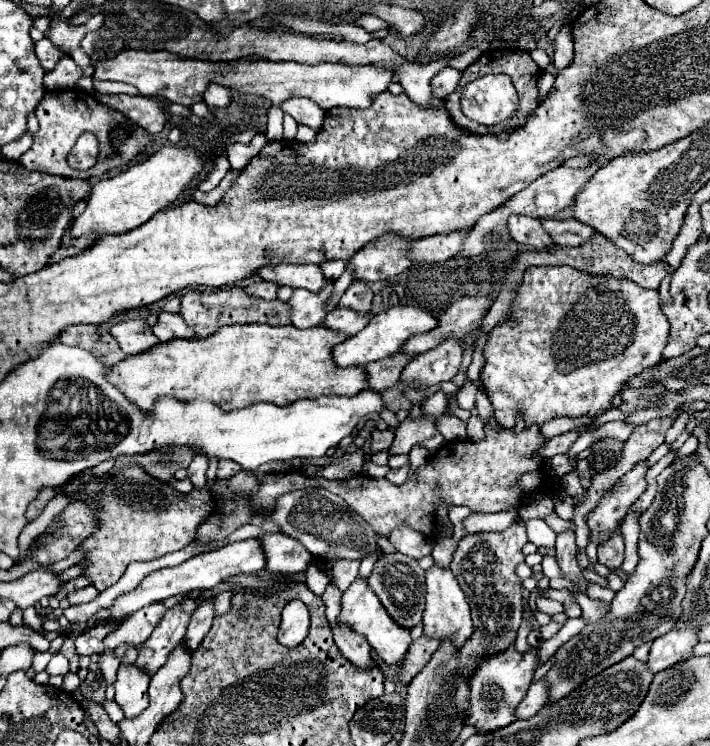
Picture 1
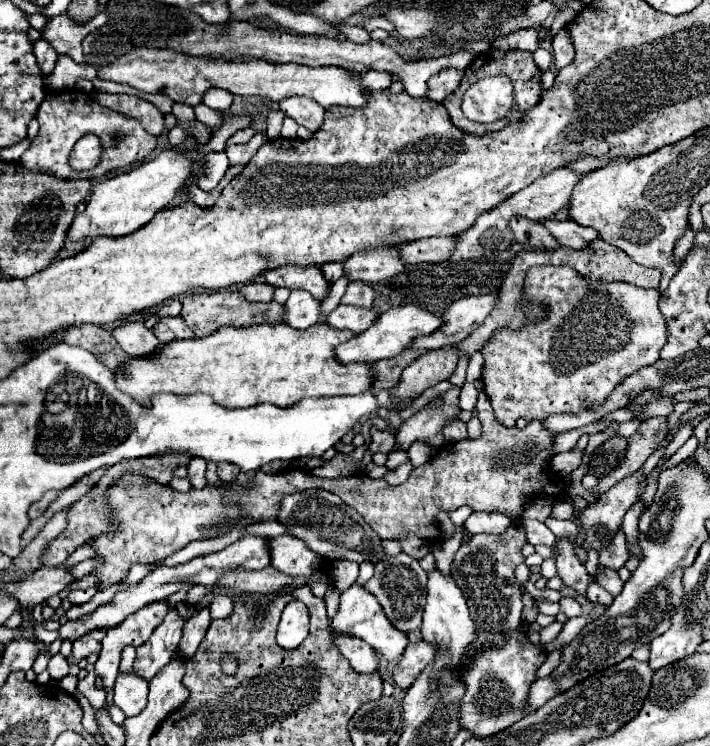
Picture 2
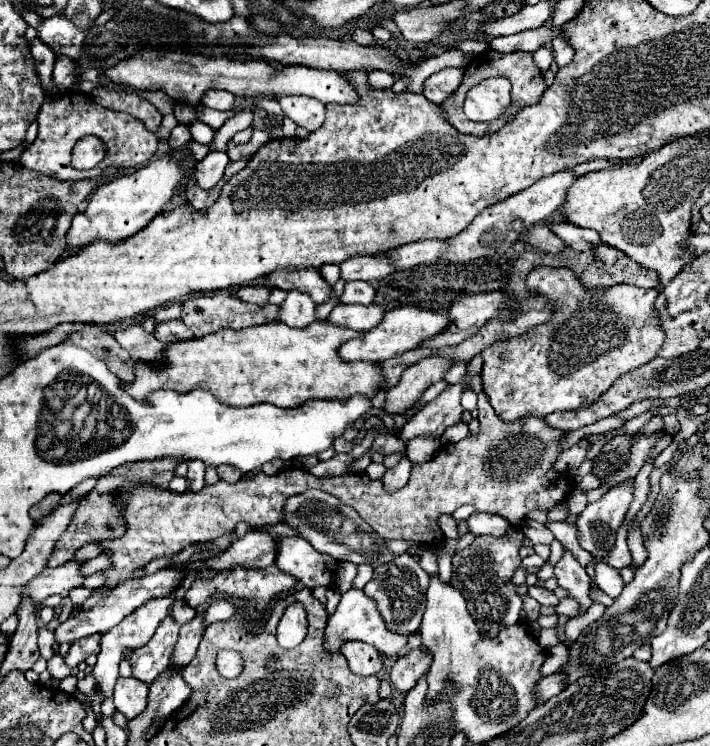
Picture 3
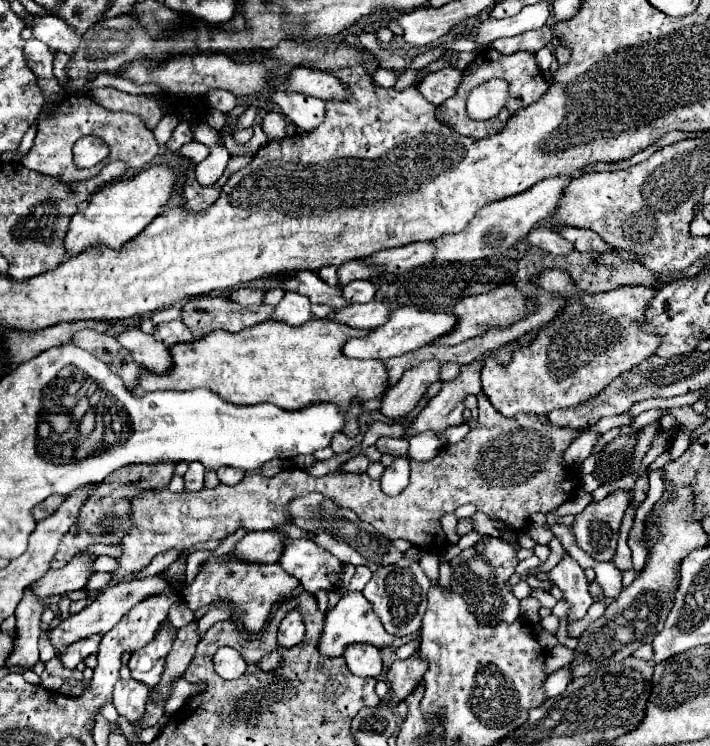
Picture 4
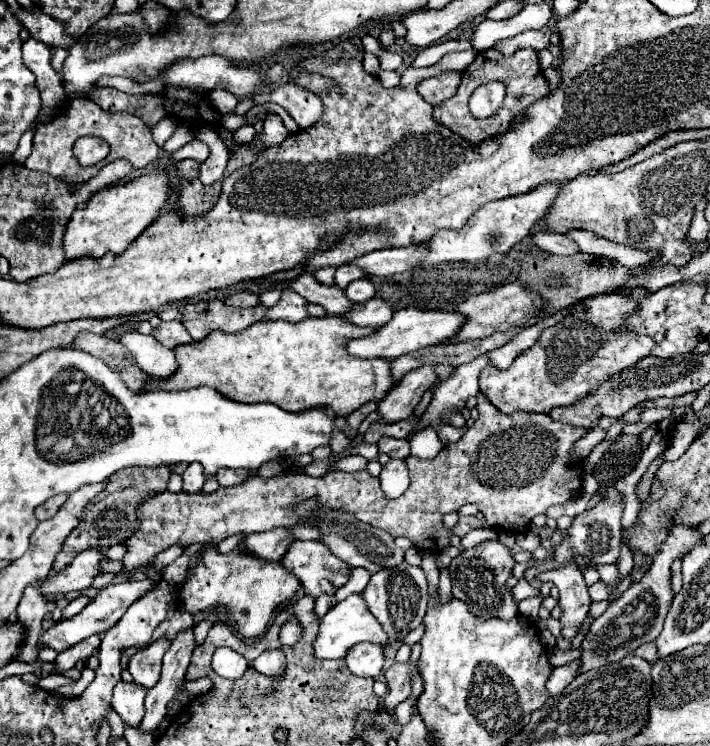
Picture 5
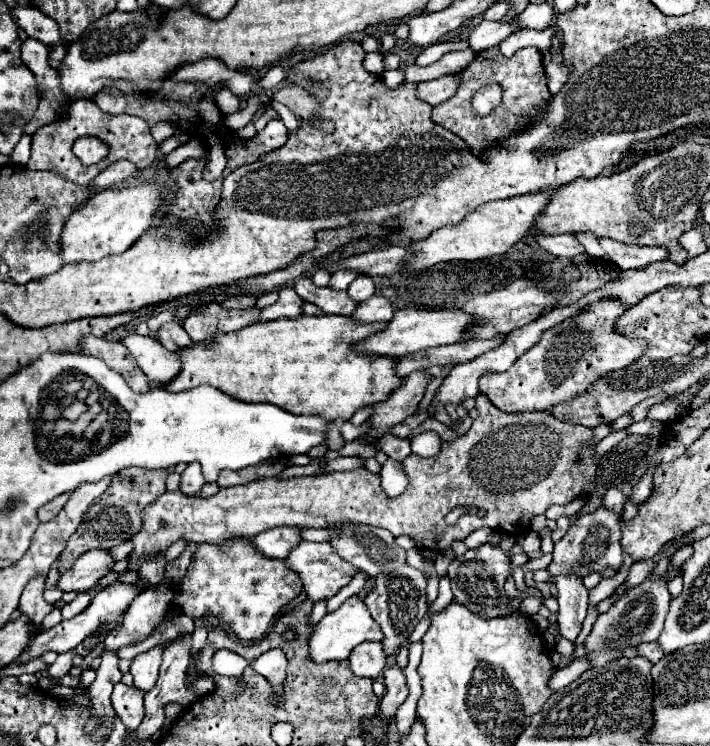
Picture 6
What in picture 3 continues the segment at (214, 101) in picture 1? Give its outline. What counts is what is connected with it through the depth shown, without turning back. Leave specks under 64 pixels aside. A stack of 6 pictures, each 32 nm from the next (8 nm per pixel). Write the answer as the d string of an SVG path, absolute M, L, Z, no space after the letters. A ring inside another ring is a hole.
M208 90L202 98L202 104L208 106L208 108L214 108L214 110L232 110L234 106L234 96L226 90Z

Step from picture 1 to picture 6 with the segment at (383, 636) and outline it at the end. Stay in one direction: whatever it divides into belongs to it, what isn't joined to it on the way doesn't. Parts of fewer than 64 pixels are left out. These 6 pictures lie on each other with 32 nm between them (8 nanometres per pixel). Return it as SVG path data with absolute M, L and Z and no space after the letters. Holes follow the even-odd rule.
M350 596L338 610L326 614L318 626L316 626L316 632L312 634L312 640L310 640L310 656L312 660L316 662L326 662L326 660L344 660L348 658L348 654L352 652L352 648L360 642L366 642L366 640L374 640L374 642L380 642L384 640L382 638L382 632L380 632L380 626L376 624L376 620L372 620L364 600L360 596Z

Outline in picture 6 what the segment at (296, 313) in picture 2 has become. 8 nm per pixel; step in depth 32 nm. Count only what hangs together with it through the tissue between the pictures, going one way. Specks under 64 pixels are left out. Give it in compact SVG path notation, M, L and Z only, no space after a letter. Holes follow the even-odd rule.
M288 286L280 288L278 302L264 308L260 314L260 320L268 322L268 320L278 320L278 318L300 318L300 316L304 316L302 304L304 304L304 300L292 288L288 288Z

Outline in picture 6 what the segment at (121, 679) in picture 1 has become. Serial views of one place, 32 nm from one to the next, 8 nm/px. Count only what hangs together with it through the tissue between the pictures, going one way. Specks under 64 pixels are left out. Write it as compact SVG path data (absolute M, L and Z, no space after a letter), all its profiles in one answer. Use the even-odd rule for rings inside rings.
M118 682L112 694L112 706L128 730L136 730L144 718L144 692L136 686Z

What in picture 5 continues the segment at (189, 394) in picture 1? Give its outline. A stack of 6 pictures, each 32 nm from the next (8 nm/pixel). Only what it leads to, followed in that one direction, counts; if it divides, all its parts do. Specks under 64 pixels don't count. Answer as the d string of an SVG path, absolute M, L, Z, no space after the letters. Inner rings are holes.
M336 316L324 318L306 318L304 322L290 324L284 320L262 320L244 328L236 334L226 332L212 332L200 342L182 344L174 348L178 368L168 380L148 380L144 382L144 392L150 390L190 390L198 386L210 386L216 392L224 394L224 398L242 402L242 404L256 404L256 402L270 402L288 412L302 412L316 406L332 406L340 416L348 416L352 410L360 408L370 400L382 400L386 392L394 386L390 376L390 368L386 360L360 360L346 354L346 342L352 338L362 338L374 332L376 328L356 328Z

